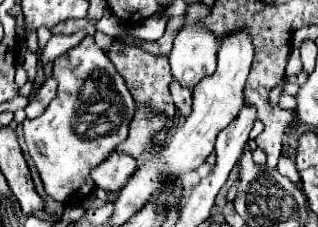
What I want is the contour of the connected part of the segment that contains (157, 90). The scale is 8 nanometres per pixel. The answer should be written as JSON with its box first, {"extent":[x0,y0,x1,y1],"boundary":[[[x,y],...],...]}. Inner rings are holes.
{"extent":[107,42,175,128],"boundary":[[[113,42],[113,46],[107,50],[107,56],[113,62],[113,66],[117,68],[117,72],[125,78],[127,88],[131,90],[135,102],[145,104],[145,108],[153,108],[153,112],[161,112],[163,116],[169,116],[169,128],[171,128],[173,118],[175,118],[175,104],[169,94],[169,84],[173,76],[169,70],[167,56],[155,56],[155,54],[145,52],[139,46],[129,46],[123,42]]]}

